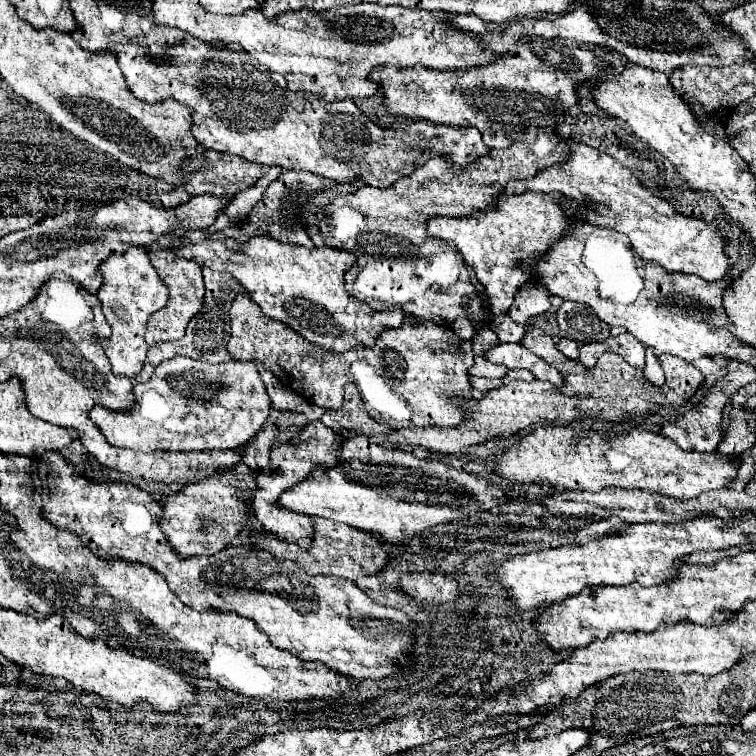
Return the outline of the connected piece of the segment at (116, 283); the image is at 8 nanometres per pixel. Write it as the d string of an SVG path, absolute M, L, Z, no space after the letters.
M129 248L123 256L109 256L101 264L103 286L99 290L99 300L103 304L103 314L113 328L111 340L103 340L103 350L119 376L135 376L143 368L147 354L145 326L153 312L161 310L169 300L169 290L161 282L157 270L151 266L145 248Z

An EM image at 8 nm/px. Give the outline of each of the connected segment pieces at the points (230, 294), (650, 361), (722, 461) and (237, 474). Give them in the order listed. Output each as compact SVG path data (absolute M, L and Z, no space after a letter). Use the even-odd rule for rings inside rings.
M203 266L203 280L205 280L205 298L203 298L203 308L191 318L189 326L187 326L187 332L181 340L177 342L167 342L165 346L157 346L155 350L161 350L161 358L167 360L167 358L173 358L177 354L183 354L183 356L189 356L189 358L197 358L197 360L207 360L207 362L225 362L229 360L227 352L225 352L225 346L231 337L231 328L228 311L231 308L231 302L233 298L239 294L239 292L247 292L239 280L235 280L231 274L223 274L223 272L213 272L209 270L207 266ZM219 352L221 356L219 358L211 358L213 354Z
M647 348L647 356L645 356L645 368L643 368L643 376L645 380L651 380L651 384L655 386L663 386L665 384L665 374L661 364L657 362L657 356L651 352L651 348Z
M539 426L535 428L527 438L519 440L515 446L507 448L503 454L497 456L495 470L499 476L511 480L511 482L549 482L557 488L565 490L589 490L589 492L601 492L603 488L639 488L649 494L661 494L669 498L679 498L679 500L689 500L695 498L703 492L709 490L719 490L727 488L735 478L739 470L741 458L733 456L721 456L719 452L687 452L681 450L673 440L643 430L639 426L631 426L627 434L617 436L617 438L603 438L599 432L589 432L585 438L577 438L573 428L563 428L563 426Z
M243 462L219 476L211 476L197 484L189 484L185 486L185 490L167 496L167 500L161 502L163 534L181 558L217 554L233 542L233 538L243 530L247 522L255 520L255 512L251 506L255 490L259 490L255 472L249 470Z

